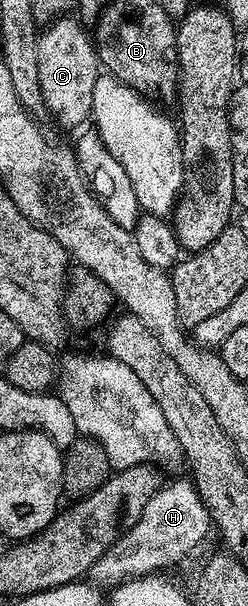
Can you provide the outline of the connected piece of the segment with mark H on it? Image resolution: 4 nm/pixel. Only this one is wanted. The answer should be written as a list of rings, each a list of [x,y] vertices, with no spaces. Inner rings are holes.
[[[189,479],[163,483],[156,495],[144,506],[140,522],[126,529],[122,537],[89,570],[88,576],[95,585],[109,590],[115,584],[149,576],[164,570],[168,564],[182,560],[206,535],[212,532],[210,511]]]

